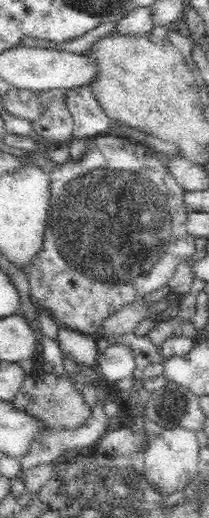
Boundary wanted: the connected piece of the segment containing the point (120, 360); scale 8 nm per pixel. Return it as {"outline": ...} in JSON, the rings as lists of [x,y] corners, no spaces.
{"outline":[[[109,342],[105,353],[100,354],[98,364],[97,370],[103,382],[112,386],[134,372],[134,350],[128,344]]]}

